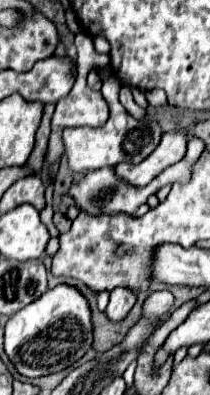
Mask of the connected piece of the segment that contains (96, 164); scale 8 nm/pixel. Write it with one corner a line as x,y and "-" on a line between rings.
95,66
95,70
102,80
101,93
105,97
109,97
109,109
111,109
109,121
97,129
93,129
93,127
63,129
65,155
67,155
71,171
75,171
75,173
87,173
87,171
101,169
101,167
113,169
117,163
123,163
123,161
137,165
155,151
155,147
159,145
159,139
161,139
161,127
159,127
159,123
155,123
155,119
151,115
143,121
137,121
133,115
127,113
127,109
119,103
121,85
117,85
117,77
106,76
101,69
100,66

